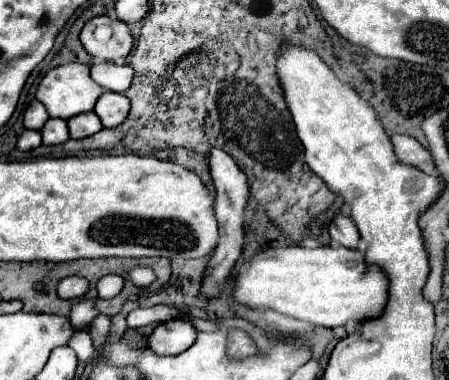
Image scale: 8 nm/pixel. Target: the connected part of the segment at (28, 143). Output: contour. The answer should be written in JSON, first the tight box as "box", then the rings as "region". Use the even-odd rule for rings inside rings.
{"box":[17,131,41,151],"region":[[[23,131],[23,135],[17,141],[17,149],[31,151],[41,145],[41,133],[39,131]]]}

